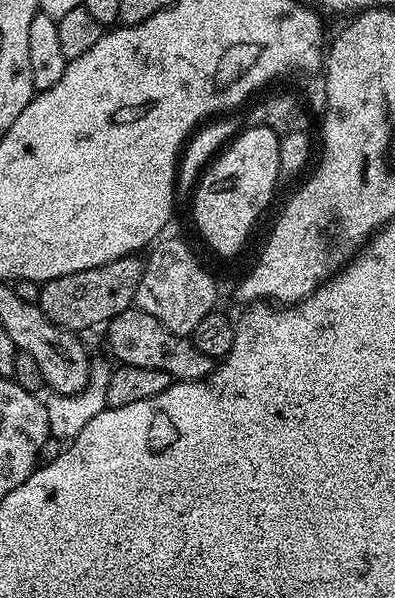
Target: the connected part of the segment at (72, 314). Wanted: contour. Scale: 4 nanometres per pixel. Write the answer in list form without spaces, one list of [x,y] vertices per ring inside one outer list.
[[[134,255],[46,281],[41,285],[39,302],[43,315],[47,315],[51,323],[74,331],[93,329],[96,325],[104,326],[111,319],[115,319],[115,315],[134,308],[139,279],[144,270],[142,258]]]

